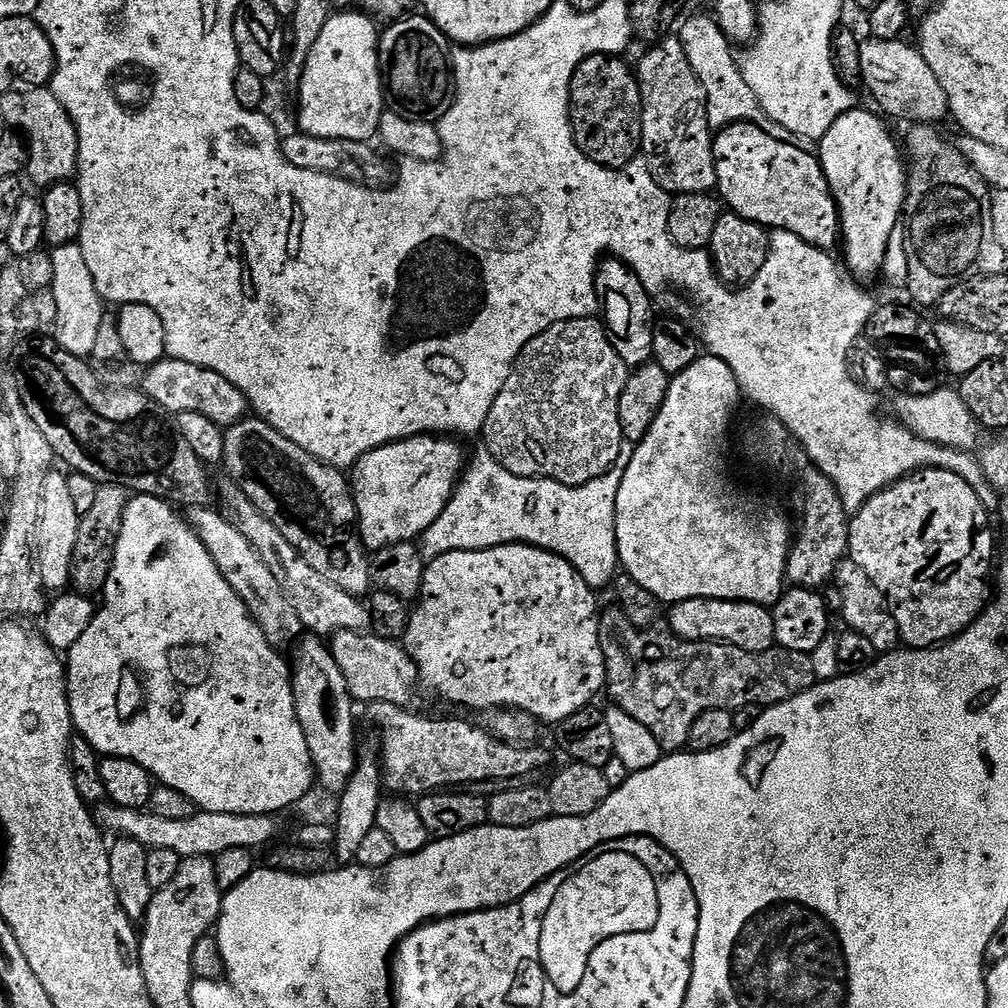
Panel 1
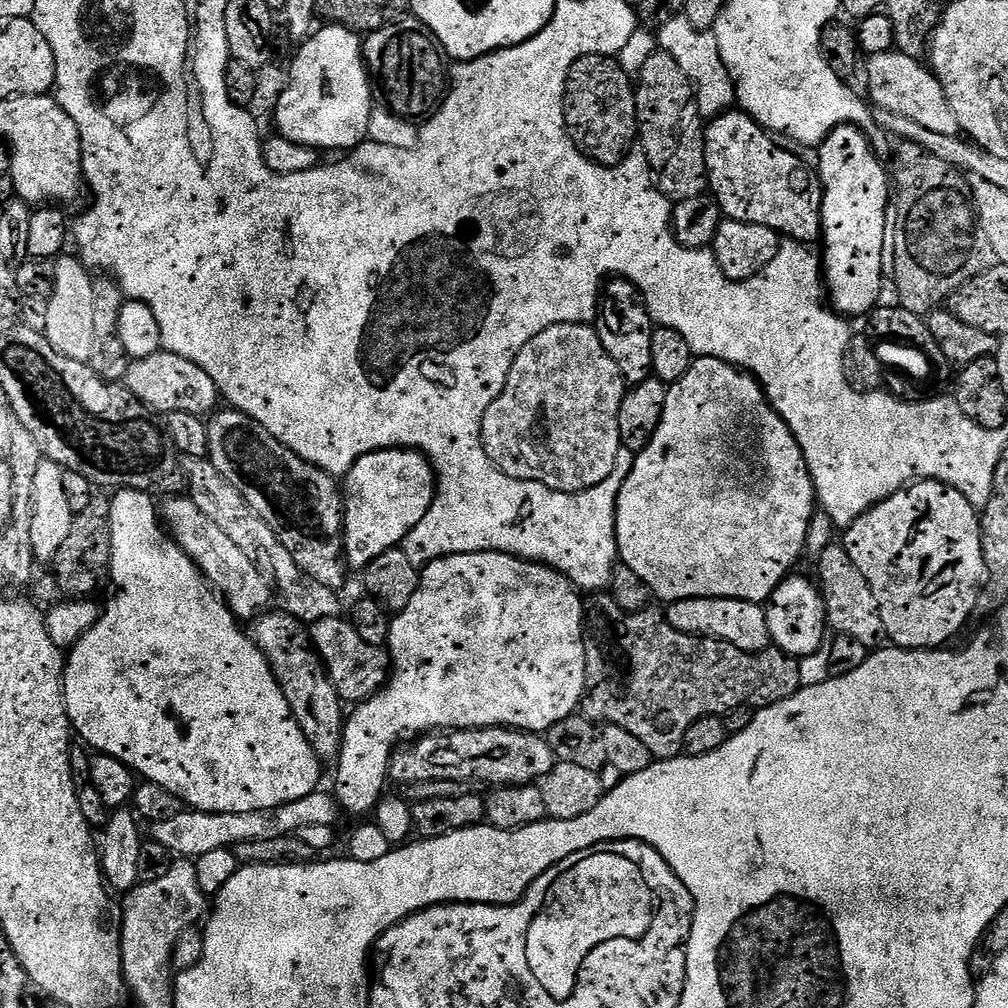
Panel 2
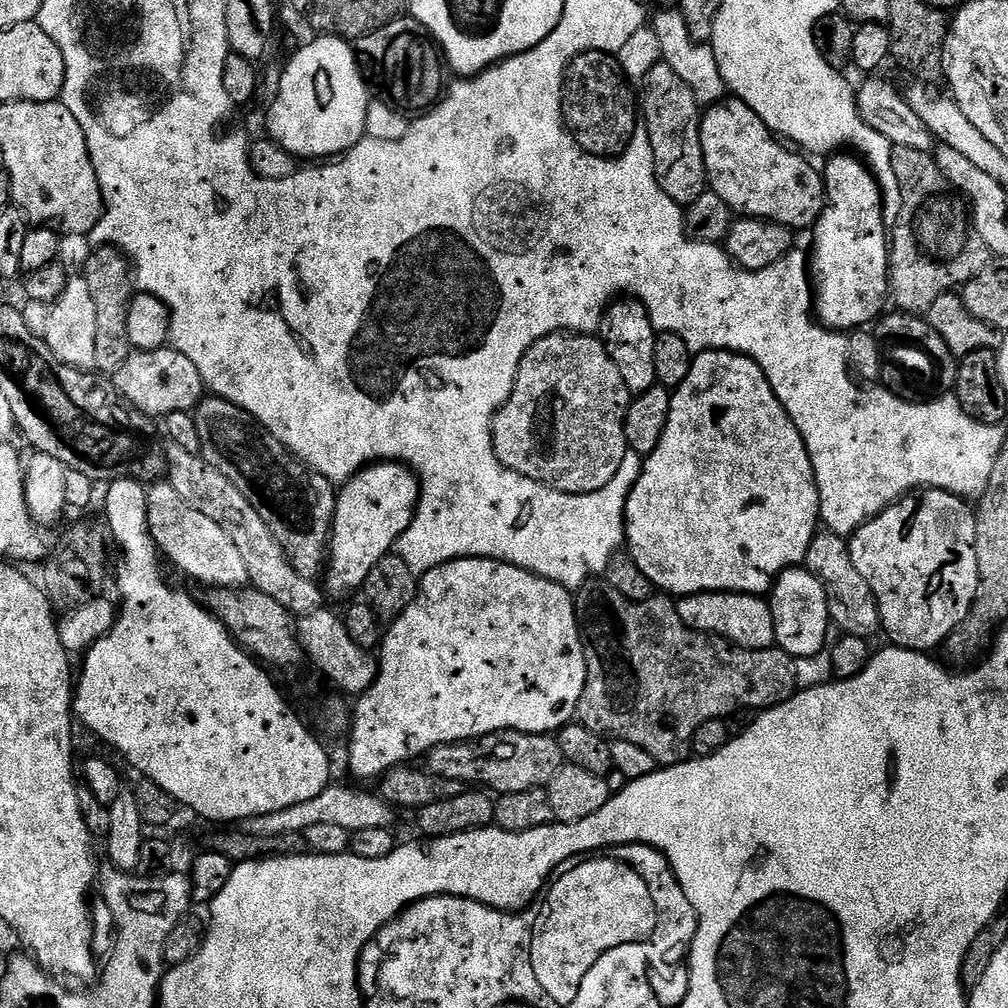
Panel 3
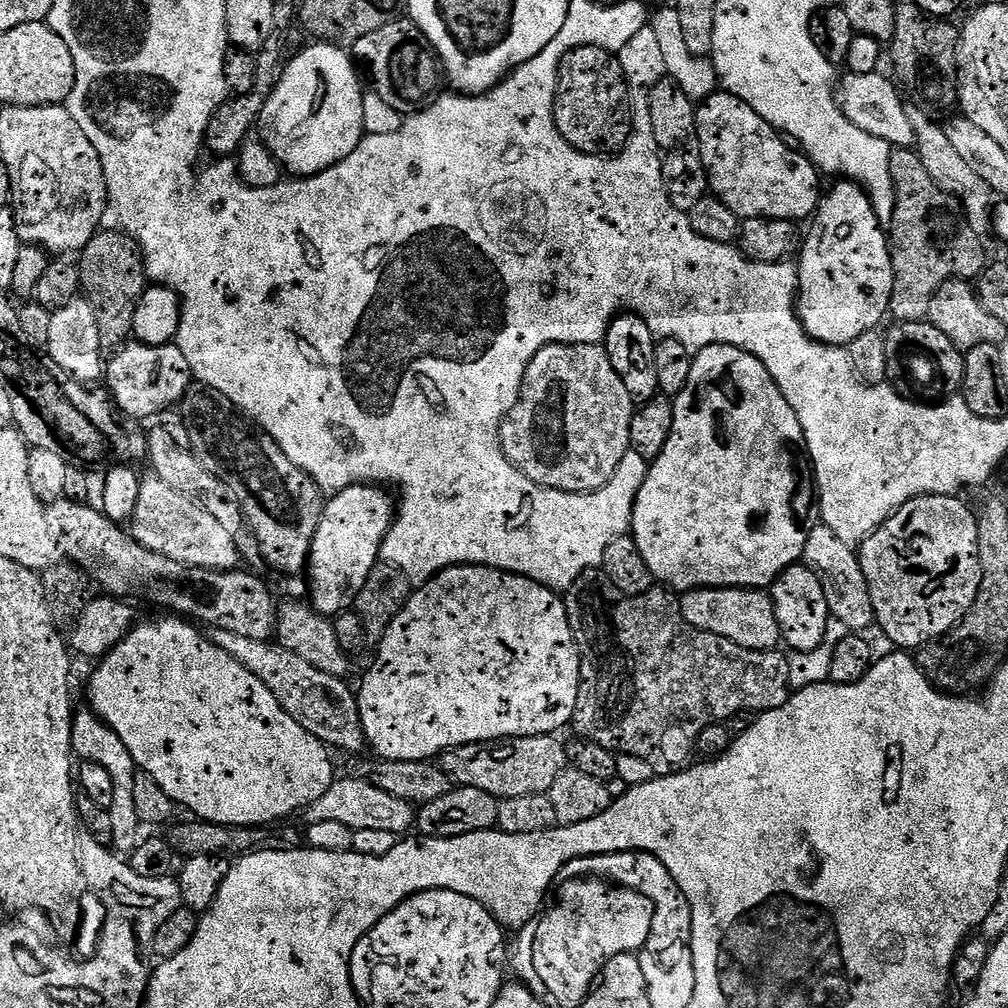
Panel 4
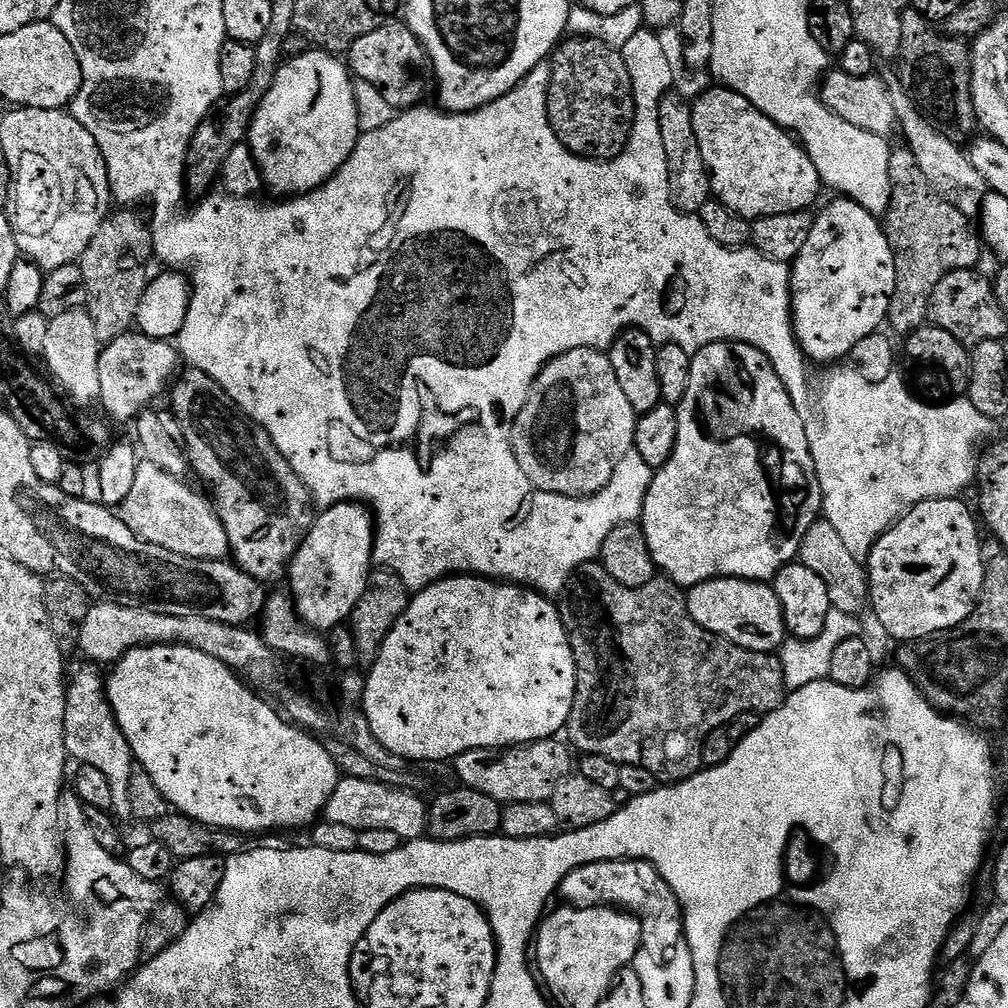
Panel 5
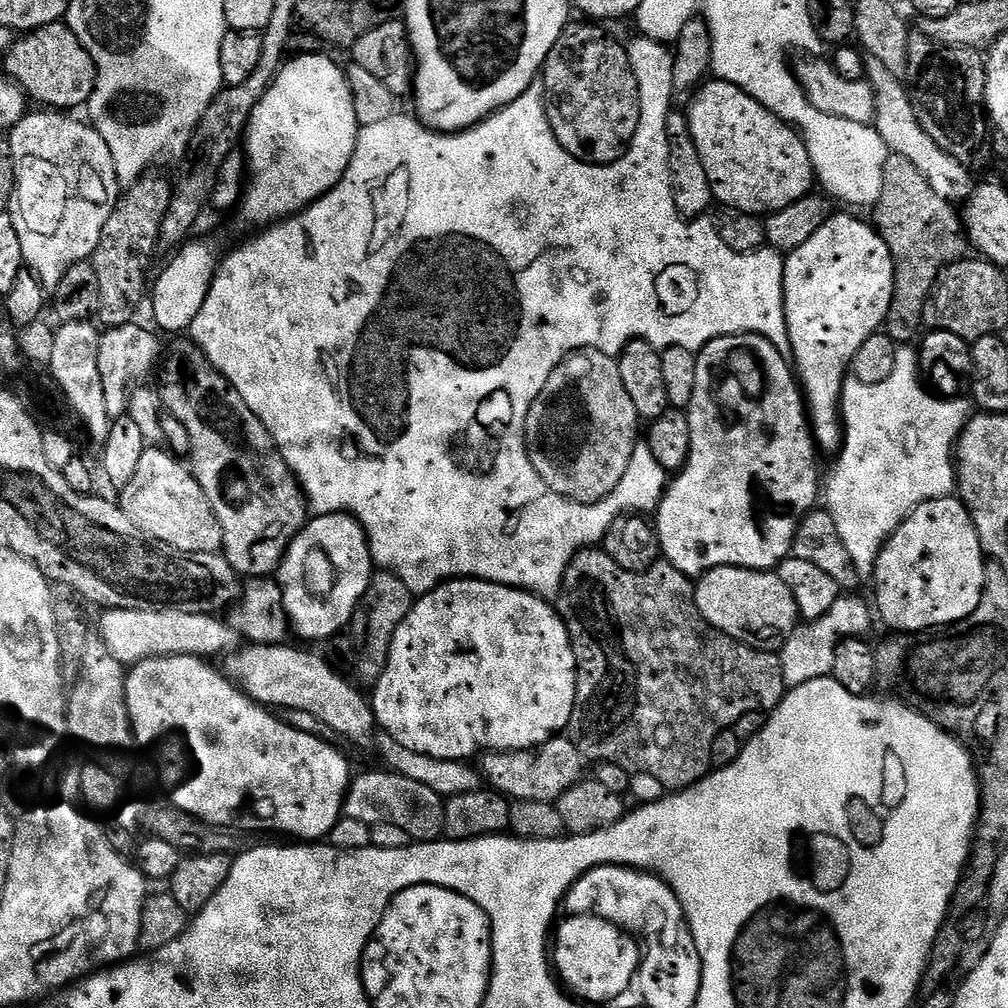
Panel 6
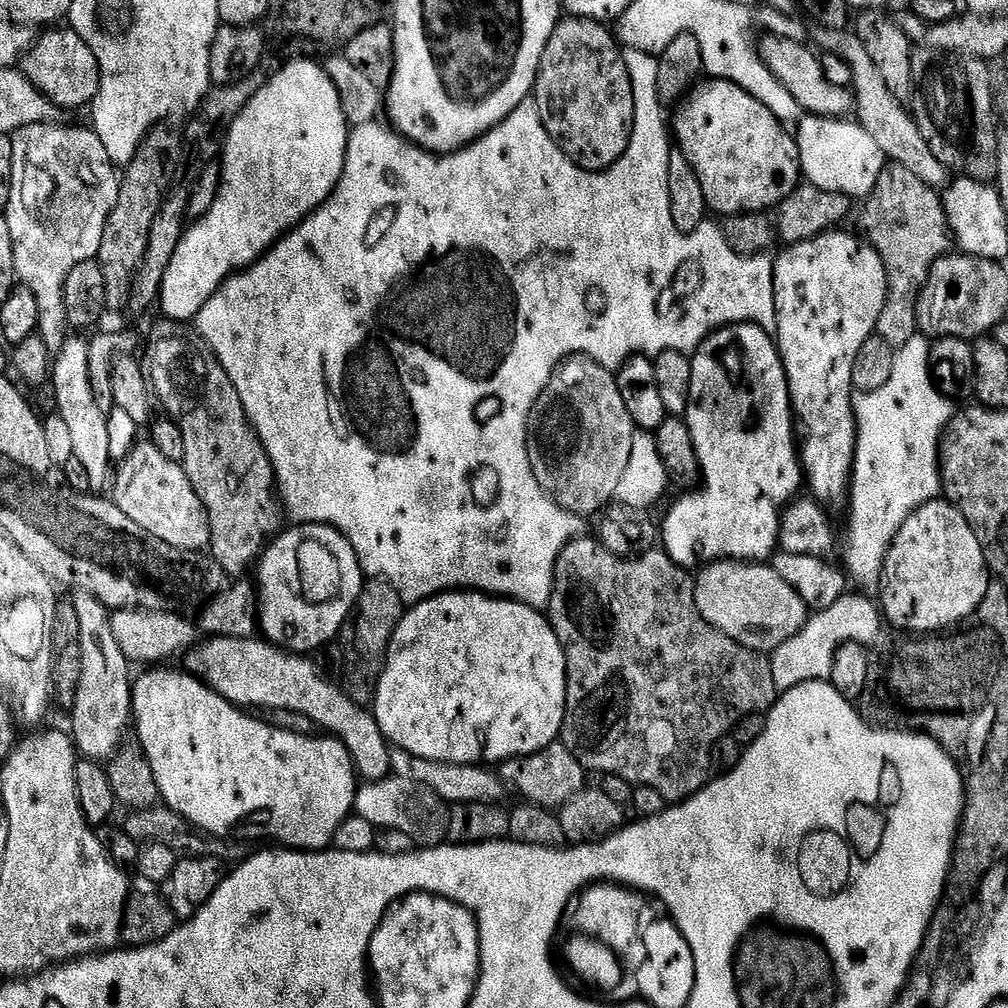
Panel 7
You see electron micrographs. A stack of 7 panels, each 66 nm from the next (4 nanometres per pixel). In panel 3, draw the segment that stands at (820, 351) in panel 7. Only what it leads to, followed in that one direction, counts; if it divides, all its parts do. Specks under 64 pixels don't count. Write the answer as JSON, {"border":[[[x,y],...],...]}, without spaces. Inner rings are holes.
{"border":[[[852,154],[833,155],[829,159],[832,161],[822,168],[826,203],[824,213],[814,225],[816,253],[811,253],[810,256],[810,276],[815,284],[814,312],[819,323],[833,330],[860,330],[868,326],[868,323],[871,325],[885,311],[884,303],[887,305],[890,300],[890,236],[884,227],[884,199],[880,197],[880,187],[872,177],[872,171],[863,159],[855,155],[844,155]]]}

